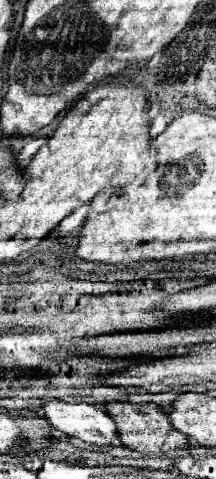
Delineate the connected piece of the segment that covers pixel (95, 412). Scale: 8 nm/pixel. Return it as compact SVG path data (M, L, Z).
M50 400L42 406L46 420L66 436L78 438L92 446L118 444L118 428L102 406L94 404L68 404Z

